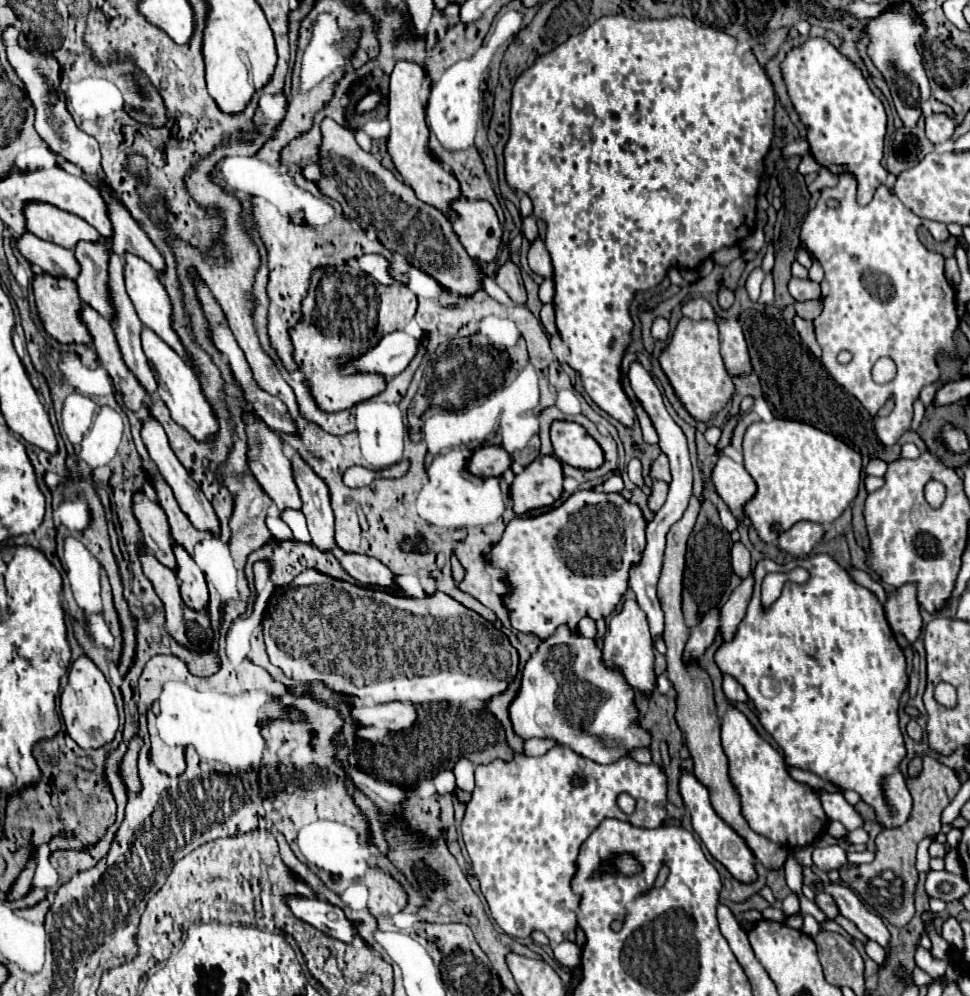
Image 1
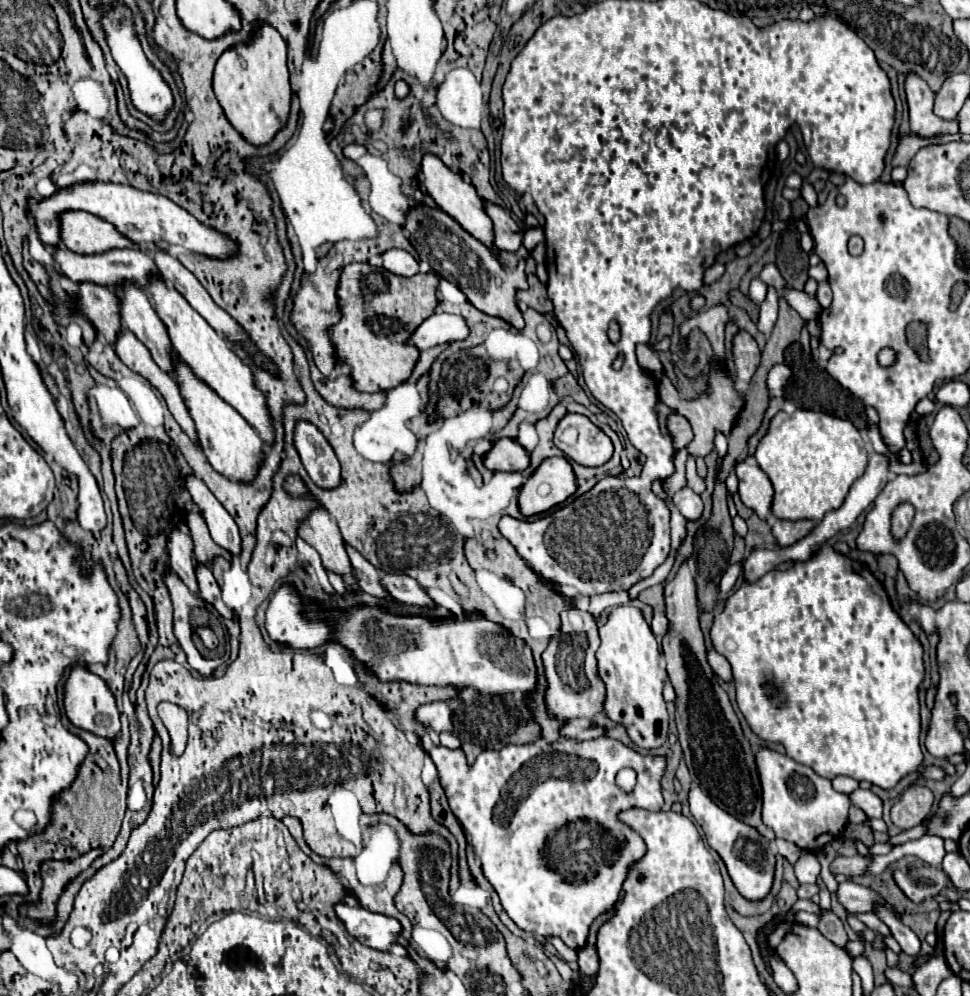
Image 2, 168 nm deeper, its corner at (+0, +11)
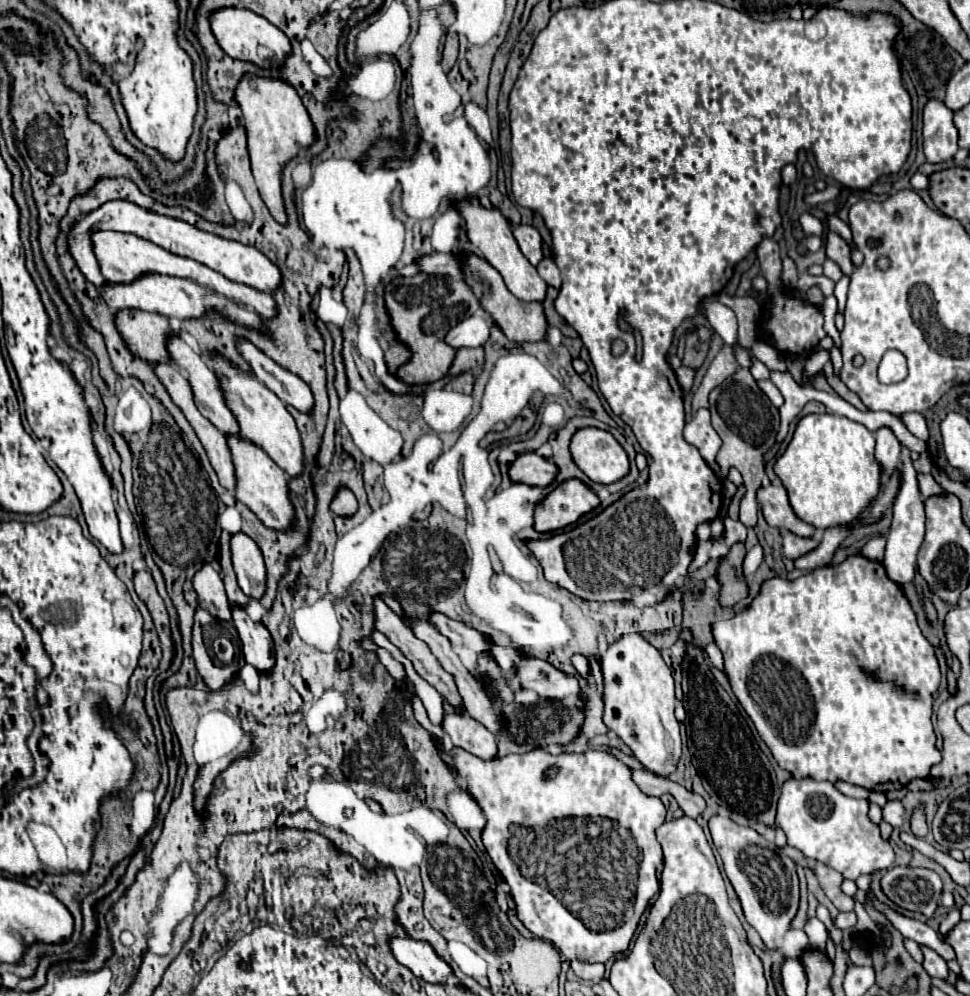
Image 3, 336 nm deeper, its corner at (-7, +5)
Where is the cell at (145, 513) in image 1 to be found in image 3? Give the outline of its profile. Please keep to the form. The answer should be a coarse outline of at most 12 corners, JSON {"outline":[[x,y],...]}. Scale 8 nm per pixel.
{"outline":[[205,564],[193,578],[203,608],[231,620],[219,574]]}

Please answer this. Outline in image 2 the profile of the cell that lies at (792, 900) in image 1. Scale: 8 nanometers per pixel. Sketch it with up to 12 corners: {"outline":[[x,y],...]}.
{"outline":[[812,852],[796,862],[800,884],[814,884],[820,862]]}

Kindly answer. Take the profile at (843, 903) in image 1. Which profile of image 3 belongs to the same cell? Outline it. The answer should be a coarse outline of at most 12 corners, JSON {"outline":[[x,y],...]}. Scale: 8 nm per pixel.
{"outline":[[923,946],[923,968],[931,978],[947,980],[947,962]]}

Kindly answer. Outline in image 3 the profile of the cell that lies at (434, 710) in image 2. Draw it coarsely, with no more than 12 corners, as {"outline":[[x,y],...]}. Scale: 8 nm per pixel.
{"outline":[[449,712],[443,728],[453,746],[497,758],[495,736],[467,714]]}

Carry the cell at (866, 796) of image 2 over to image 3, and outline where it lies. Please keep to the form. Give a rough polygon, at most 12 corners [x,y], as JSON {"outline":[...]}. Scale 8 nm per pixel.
{"outline":[[899,800],[883,806],[883,820],[899,828],[905,808]]}

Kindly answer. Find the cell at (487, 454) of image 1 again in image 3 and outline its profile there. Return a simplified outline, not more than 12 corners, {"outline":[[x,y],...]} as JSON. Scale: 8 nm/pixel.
{"outline":[[535,452],[509,468],[513,482],[549,486],[559,468]]}

